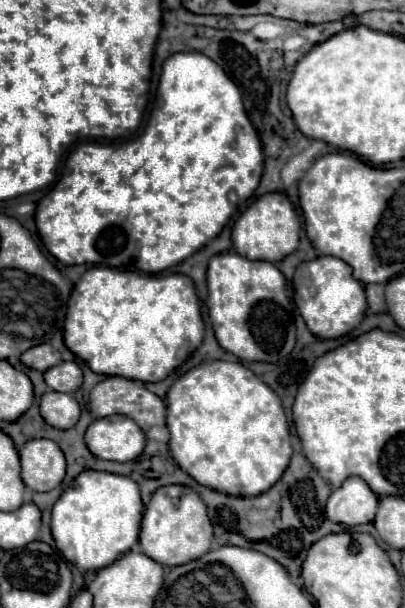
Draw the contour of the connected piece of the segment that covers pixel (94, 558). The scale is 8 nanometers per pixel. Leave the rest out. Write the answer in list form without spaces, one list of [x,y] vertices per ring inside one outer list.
[[[86,469],[82,471],[74,485],[66,489],[60,499],[54,503],[52,509],[52,537],[56,541],[56,547],[62,551],[62,555],[76,565],[80,571],[96,571],[100,567],[106,567],[108,563],[116,561],[116,557],[124,551],[130,551],[132,545],[138,541],[138,531],[140,531],[140,519],[142,519],[142,499],[140,499],[140,489],[136,481],[124,475],[116,473],[106,473],[106,471],[92,471]]]

